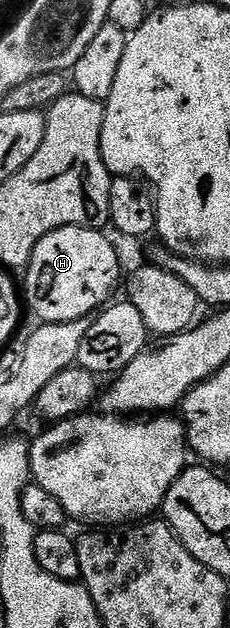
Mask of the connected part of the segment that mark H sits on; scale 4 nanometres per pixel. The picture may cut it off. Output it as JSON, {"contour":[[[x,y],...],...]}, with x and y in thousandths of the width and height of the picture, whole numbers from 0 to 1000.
{"contour":[[[287,360],[200,373],[200,379],[148,392],[100,435],[96,471],[130,495],[196,516],[322,513],[361,503],[400,503],[491,476],[487,463],[522,446],[522,408],[452,373],[426,363]]]}

